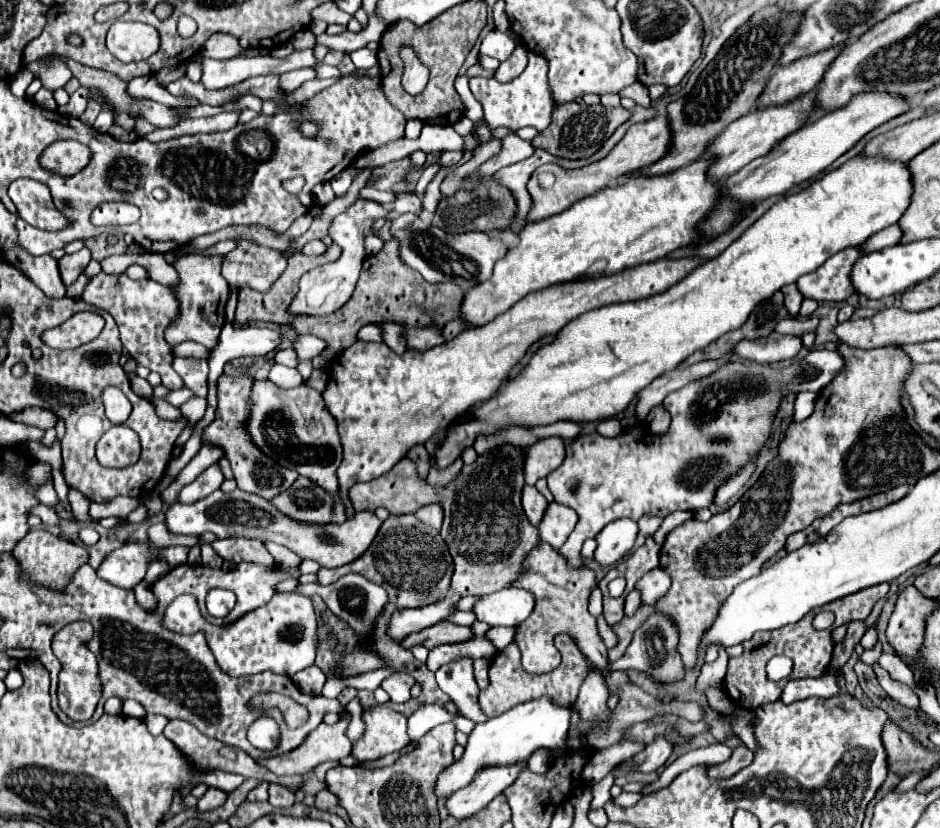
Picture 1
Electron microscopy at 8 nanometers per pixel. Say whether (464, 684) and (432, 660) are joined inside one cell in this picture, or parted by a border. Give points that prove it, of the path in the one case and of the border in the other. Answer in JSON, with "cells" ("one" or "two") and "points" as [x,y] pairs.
{"cells":"two","points":[[434,672],[437,672],[437,669],[439,669],[441,665],[447,664],[449,661],[455,659],[455,657],[467,654]]}

